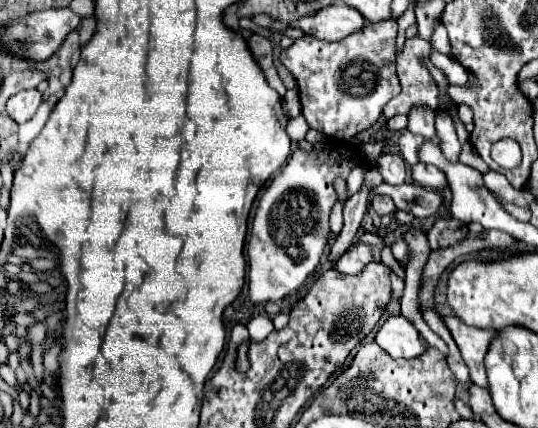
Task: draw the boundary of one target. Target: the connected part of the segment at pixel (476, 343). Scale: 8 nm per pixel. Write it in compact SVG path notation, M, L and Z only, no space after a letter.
M445 317L445 323L455 339L455 343L461 349L461 355L471 371L471 381L483 389L489 389L487 383L487 373L485 373L485 355L489 345L493 343L491 339L495 339L497 331L483 331L477 327L469 327L465 325L461 319L457 317Z

